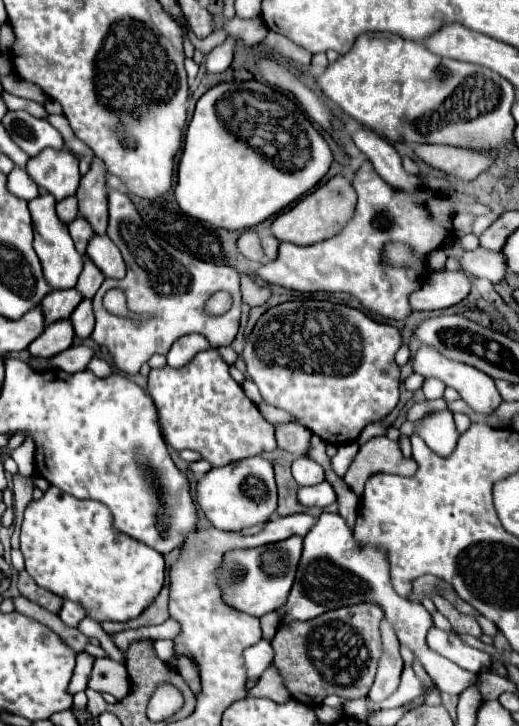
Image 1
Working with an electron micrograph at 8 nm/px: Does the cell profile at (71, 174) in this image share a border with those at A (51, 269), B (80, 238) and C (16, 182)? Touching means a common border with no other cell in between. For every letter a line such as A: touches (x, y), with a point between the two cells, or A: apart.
A: touches (53, 196)
B: apart
C: touches (31, 177)

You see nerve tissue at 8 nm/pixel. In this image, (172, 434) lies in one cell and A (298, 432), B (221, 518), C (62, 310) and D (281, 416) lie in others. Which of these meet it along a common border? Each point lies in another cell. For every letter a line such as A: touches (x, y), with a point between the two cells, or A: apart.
A: touches (276, 436)
B: touches (237, 460)
C: apart
D: touches (264, 416)

